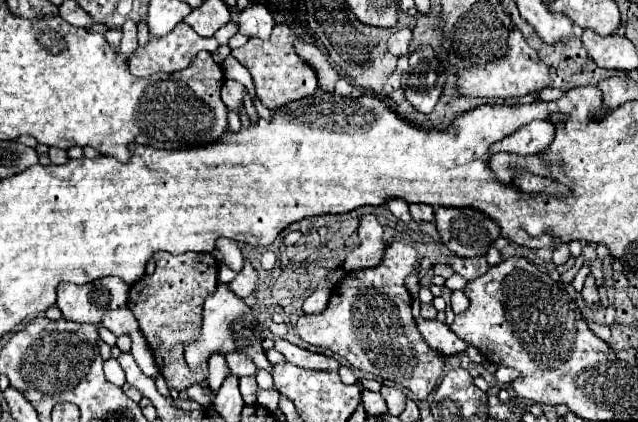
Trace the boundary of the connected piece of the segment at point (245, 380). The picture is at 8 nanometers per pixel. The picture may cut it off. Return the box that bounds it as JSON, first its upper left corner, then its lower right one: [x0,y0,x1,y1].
[239,375,257,405]

